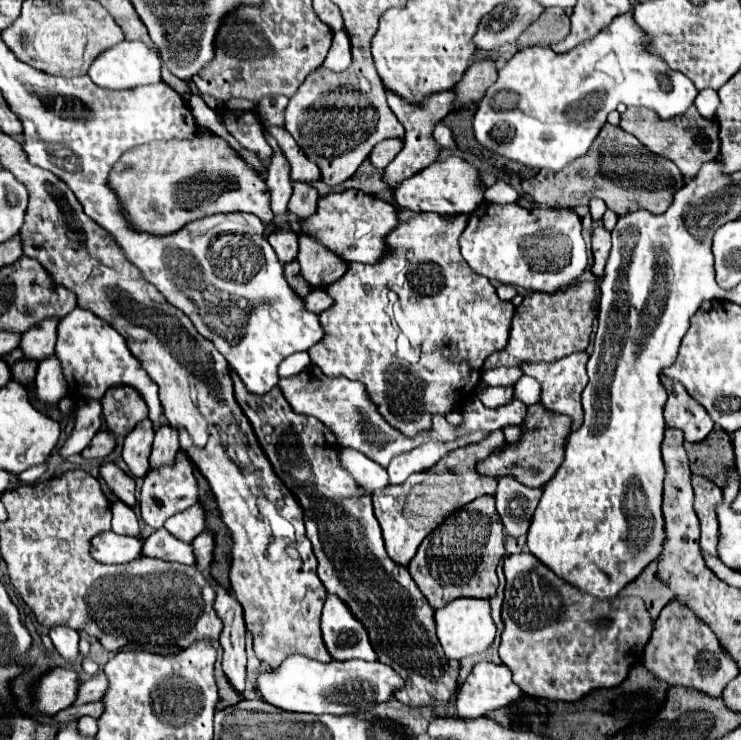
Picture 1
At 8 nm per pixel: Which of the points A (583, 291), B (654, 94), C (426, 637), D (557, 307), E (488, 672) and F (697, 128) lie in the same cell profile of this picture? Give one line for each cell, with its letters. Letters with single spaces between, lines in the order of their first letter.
A D
B
C
E
F

